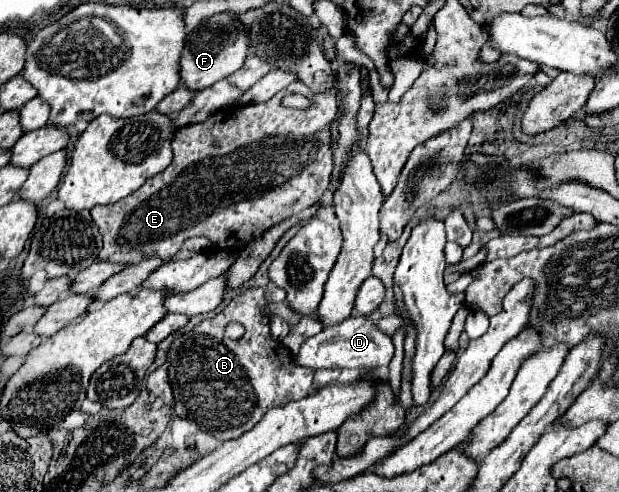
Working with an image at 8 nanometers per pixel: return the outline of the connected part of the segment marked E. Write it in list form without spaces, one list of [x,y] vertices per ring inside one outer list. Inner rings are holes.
[[[293,82],[293,86],[277,92],[267,102],[233,106],[209,116],[205,122],[179,128],[173,138],[173,162],[165,172],[149,178],[135,194],[115,204],[91,210],[91,216],[103,234],[103,250],[99,258],[105,262],[125,264],[141,262],[153,254],[159,258],[171,258],[177,254],[185,238],[199,234],[213,238],[217,250],[239,250],[271,226],[315,206],[331,184],[331,122],[335,118],[337,98],[331,90],[315,94],[305,84]],[[291,92],[311,96],[313,106],[309,110],[285,110],[281,98]],[[213,140],[217,140],[219,146],[213,146]]]

